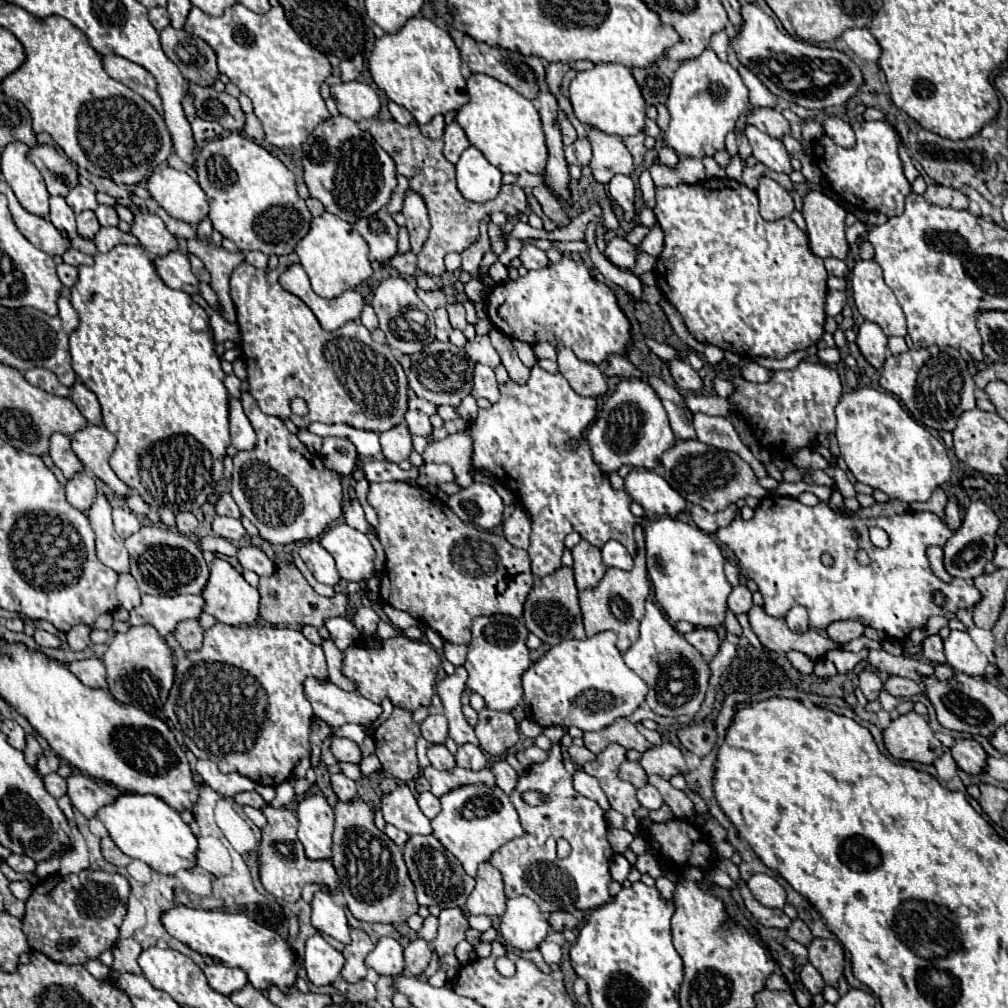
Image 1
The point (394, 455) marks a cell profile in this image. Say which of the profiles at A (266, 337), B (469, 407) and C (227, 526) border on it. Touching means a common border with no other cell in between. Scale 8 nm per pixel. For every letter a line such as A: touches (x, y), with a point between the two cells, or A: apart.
A: touches (391, 428)
B: apart
C: apart

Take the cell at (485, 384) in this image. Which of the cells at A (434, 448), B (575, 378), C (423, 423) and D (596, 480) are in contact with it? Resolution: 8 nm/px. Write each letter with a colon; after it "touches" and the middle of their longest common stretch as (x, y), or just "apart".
A: apart
B: apart
C: apart
D: touches (499, 395)

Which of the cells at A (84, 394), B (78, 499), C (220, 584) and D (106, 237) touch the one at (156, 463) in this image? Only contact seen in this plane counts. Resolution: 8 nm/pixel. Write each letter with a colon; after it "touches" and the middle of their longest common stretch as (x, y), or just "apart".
A: touches (96, 398)
B: apart
C: apart
D: touches (116, 245)

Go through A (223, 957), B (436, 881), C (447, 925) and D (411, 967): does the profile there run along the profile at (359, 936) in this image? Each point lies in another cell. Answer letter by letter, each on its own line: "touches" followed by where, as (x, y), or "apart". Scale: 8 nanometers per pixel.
A: apart
B: apart
C: apart
D: apart

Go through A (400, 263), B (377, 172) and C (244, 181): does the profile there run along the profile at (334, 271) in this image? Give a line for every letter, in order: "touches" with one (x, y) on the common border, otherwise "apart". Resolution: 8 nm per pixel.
A: apart
B: touches (339, 218)
C: touches (304, 235)

